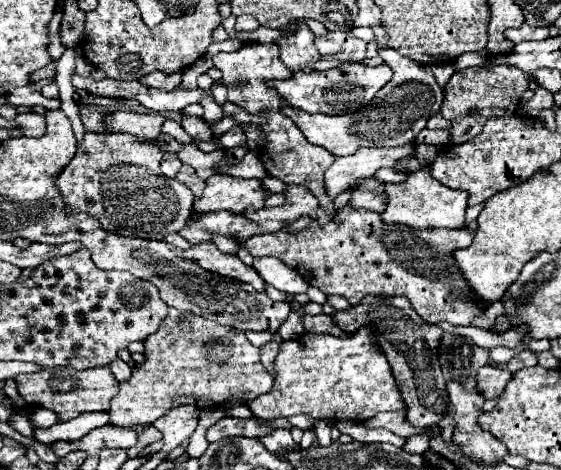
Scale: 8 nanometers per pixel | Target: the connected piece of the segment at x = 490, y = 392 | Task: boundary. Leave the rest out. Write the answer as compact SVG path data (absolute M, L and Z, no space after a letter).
M486 365L476 375L476 389L478 389L478 393L482 393L482 397L496 399L504 391L504 387L510 381L510 377L512 377L510 371Z

